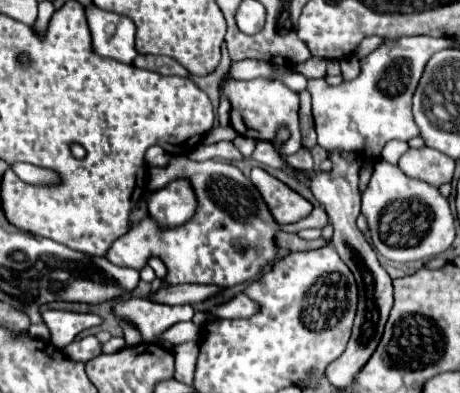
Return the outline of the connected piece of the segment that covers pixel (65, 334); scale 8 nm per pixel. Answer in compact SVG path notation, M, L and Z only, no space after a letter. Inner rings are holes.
M45 310L41 312L45 324L51 330L51 340L57 348L63 348L73 342L73 338L85 328L99 326L101 318L95 314L77 314L69 310Z

